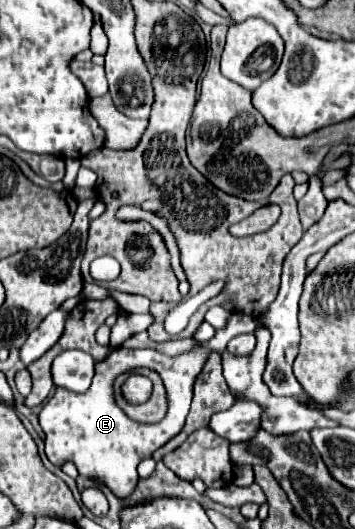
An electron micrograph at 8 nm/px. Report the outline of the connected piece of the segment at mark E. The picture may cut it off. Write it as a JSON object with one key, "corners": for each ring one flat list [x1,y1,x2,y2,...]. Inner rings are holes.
{"corners":[[233,312,229,316,227,328,217,330,215,336,209,342,203,342,199,348,175,358,163,356,151,348,145,348,145,350,115,348,105,360,97,362,95,378,87,392,77,394,67,388,57,388,55,394,43,404,43,410,39,412,39,424,45,432,47,458,59,468,65,462,73,462,83,478,89,478,99,486,107,486,117,498,125,500,127,496,133,494,139,482,139,476,137,476,139,462,145,458,151,458,151,454,157,448,165,446,185,426,185,418,189,414,189,404,193,396,193,380,197,378,197,372,201,372,205,364,205,356,209,356,211,350,223,352,231,338,245,332,253,332,255,326,257,326,257,320,253,316],[135,368,151,368,163,380,163,386,167,392,167,414,161,422,155,422,155,424,135,422,115,402,113,380,119,374,131,372]]}

